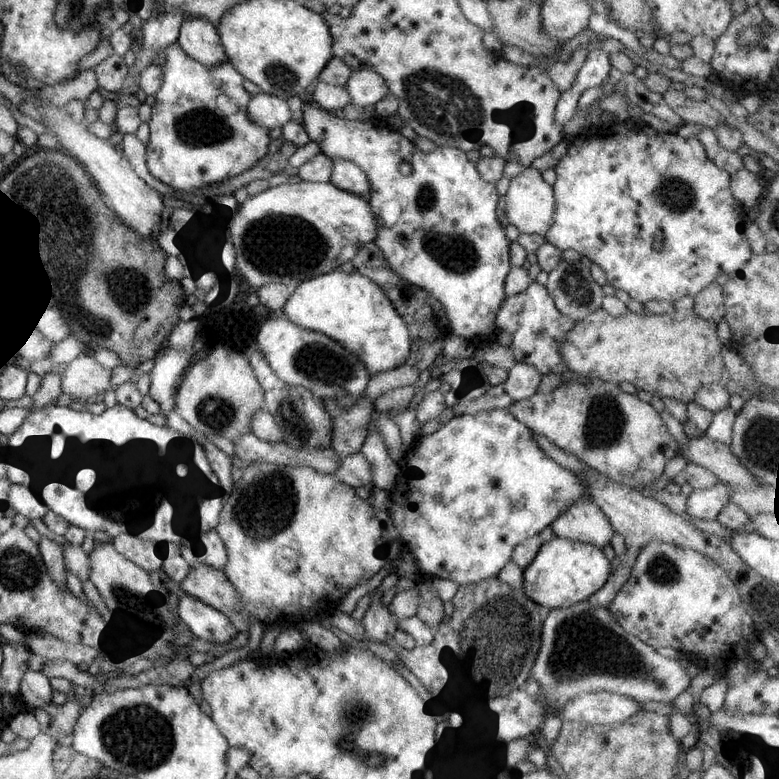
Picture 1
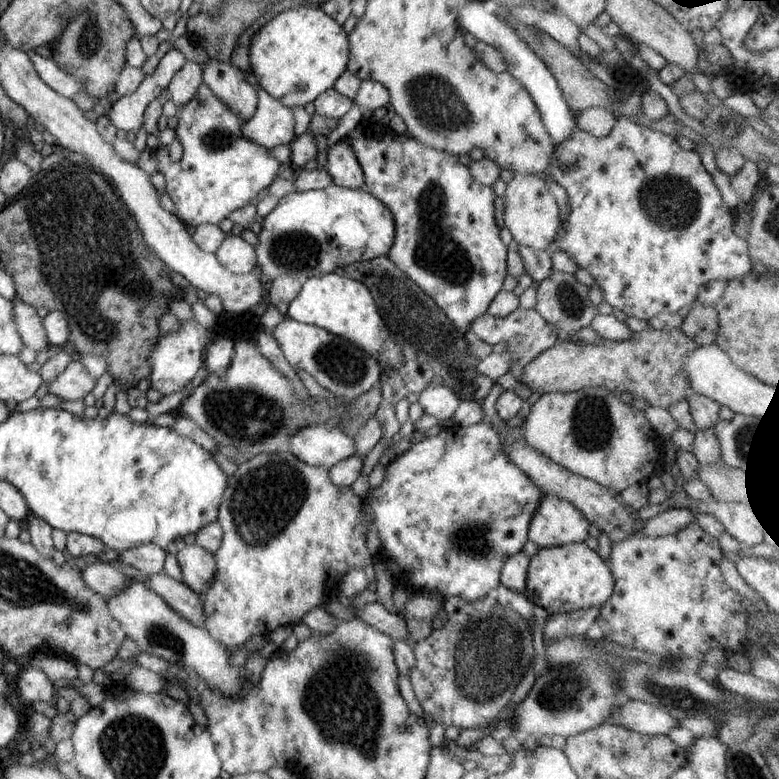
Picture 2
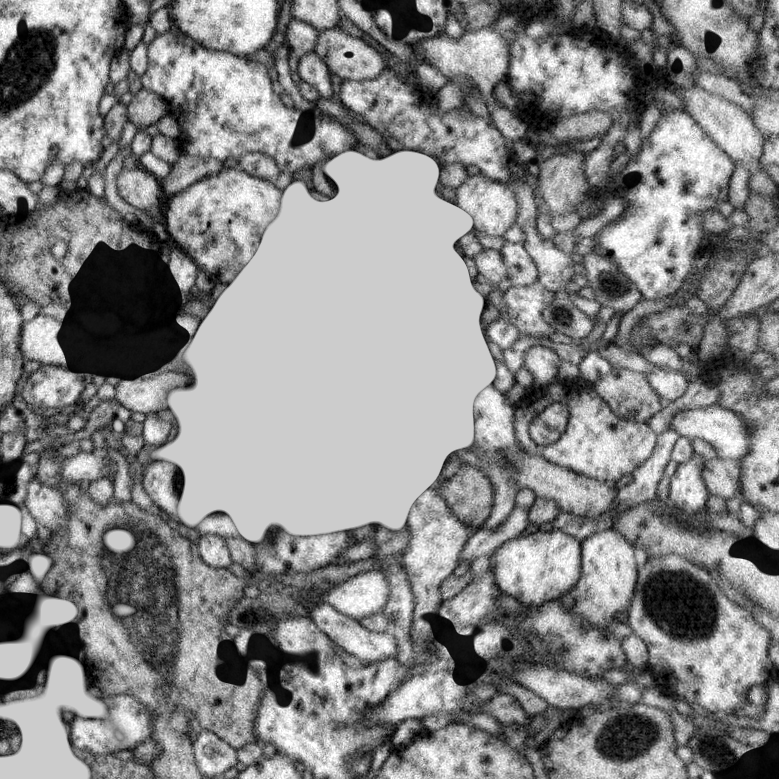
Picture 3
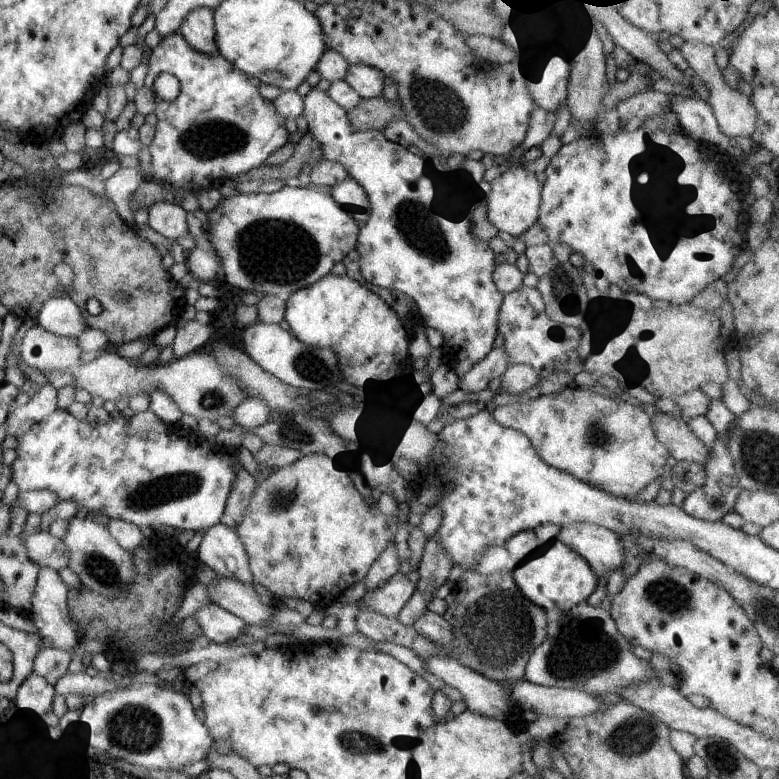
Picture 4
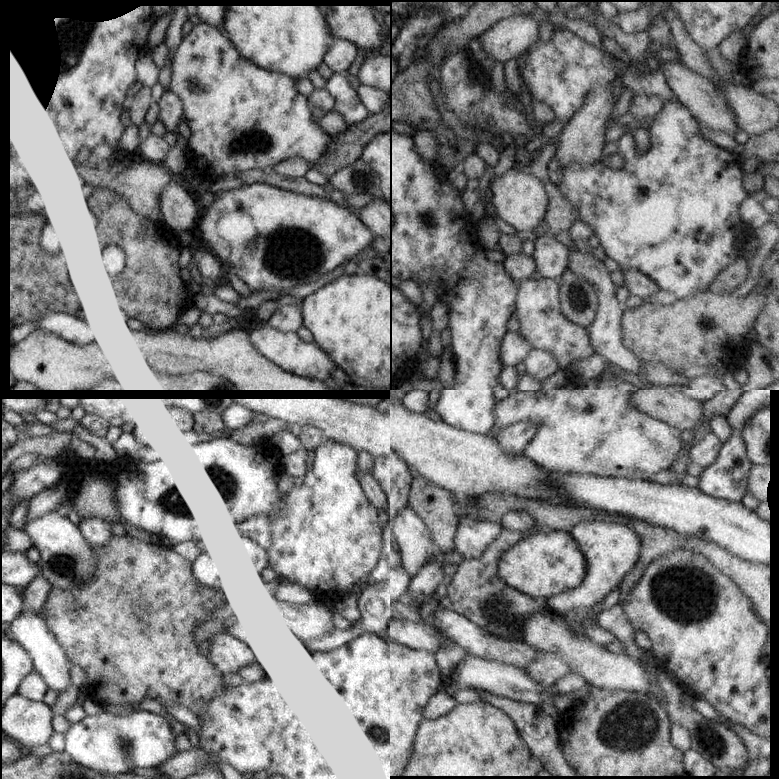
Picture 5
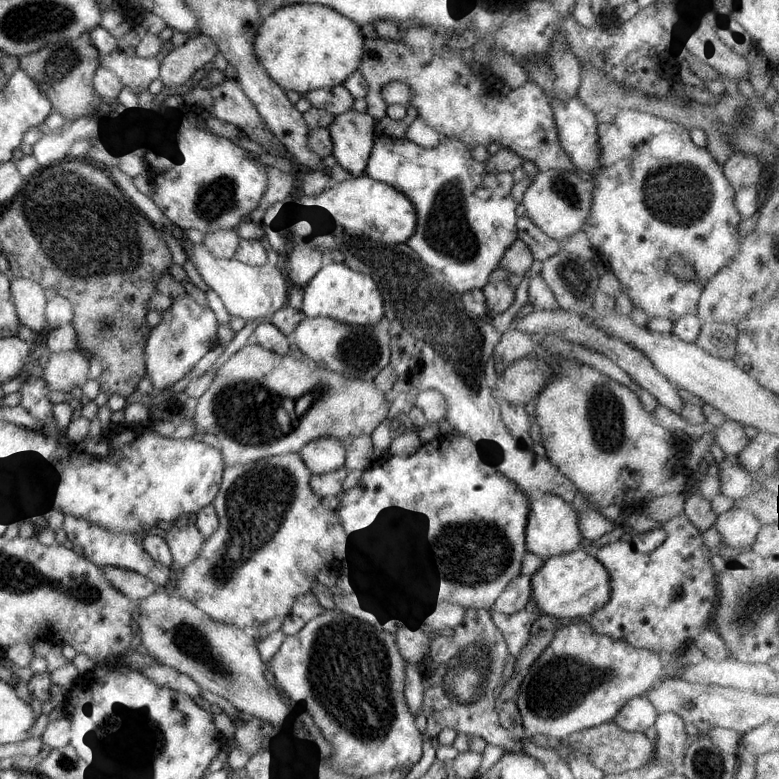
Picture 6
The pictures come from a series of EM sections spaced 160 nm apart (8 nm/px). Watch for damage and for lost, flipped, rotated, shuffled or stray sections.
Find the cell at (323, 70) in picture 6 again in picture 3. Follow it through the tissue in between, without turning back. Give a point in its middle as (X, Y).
(224, 7)

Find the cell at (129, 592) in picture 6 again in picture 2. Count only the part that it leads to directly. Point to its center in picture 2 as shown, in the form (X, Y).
(104, 579)

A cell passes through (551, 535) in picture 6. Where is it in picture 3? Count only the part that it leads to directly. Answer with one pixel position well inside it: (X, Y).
(608, 573)

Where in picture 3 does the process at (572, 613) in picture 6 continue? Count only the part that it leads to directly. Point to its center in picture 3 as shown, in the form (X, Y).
(541, 568)

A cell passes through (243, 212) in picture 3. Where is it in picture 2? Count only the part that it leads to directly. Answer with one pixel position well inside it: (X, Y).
(312, 232)

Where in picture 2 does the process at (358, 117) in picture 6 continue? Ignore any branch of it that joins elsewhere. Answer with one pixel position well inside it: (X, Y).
(342, 165)

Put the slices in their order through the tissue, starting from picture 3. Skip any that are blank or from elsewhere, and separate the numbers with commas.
3, 5, 4, 1, 2, 6

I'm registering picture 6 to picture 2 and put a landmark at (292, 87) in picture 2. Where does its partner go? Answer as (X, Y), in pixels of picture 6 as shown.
(288, 80)

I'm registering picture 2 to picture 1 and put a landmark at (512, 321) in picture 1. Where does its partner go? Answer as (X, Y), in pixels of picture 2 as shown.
(499, 336)

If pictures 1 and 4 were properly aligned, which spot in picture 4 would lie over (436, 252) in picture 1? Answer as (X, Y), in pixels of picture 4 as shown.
(427, 255)

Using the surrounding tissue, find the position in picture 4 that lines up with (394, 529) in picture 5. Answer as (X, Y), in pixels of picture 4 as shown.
(400, 535)

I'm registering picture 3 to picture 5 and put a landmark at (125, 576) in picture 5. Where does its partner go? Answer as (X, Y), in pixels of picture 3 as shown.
(127, 560)

